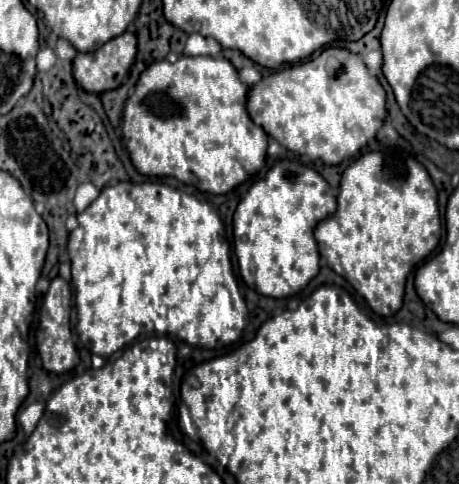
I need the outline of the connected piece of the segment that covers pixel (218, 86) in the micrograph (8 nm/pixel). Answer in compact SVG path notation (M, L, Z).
M182 55L176 63L166 59L152 63L140 75L134 93L126 101L122 117L124 143L134 167L144 175L170 175L182 183L198 187L200 191L216 195L224 195L252 179L266 165L268 135L264 129L254 125L248 115L248 91L250 87L240 81L228 59Z

